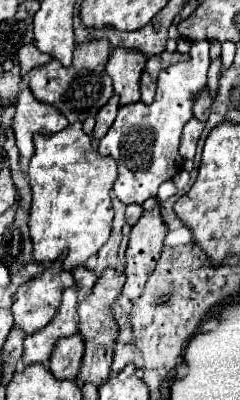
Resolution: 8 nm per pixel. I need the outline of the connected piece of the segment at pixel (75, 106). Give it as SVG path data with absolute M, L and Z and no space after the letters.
M90 40L90 42L84 42L84 44L76 44L74 60L72 60L70 68L62 66L58 60L50 60L48 64L44 64L44 68L34 68L28 74L30 76L32 94L40 102L58 108L68 118L68 122L76 122L76 120L84 122L86 118L96 116L98 110L114 94L112 80L110 80L108 74L104 74L110 50L112 48L110 48L108 40Z

